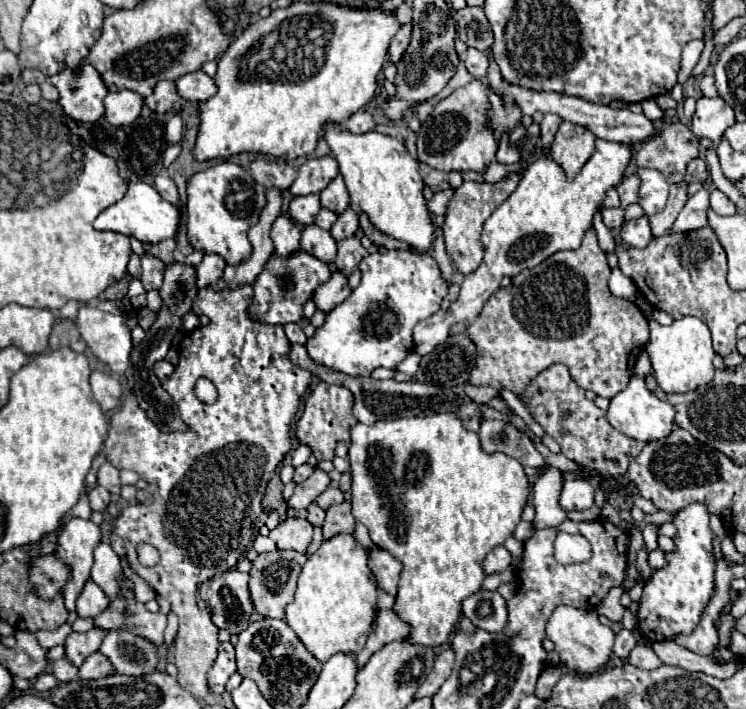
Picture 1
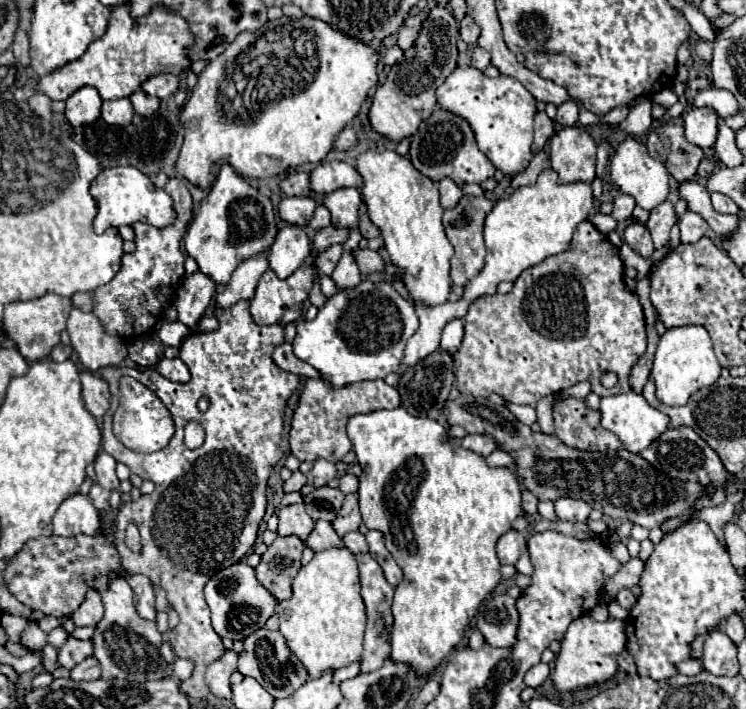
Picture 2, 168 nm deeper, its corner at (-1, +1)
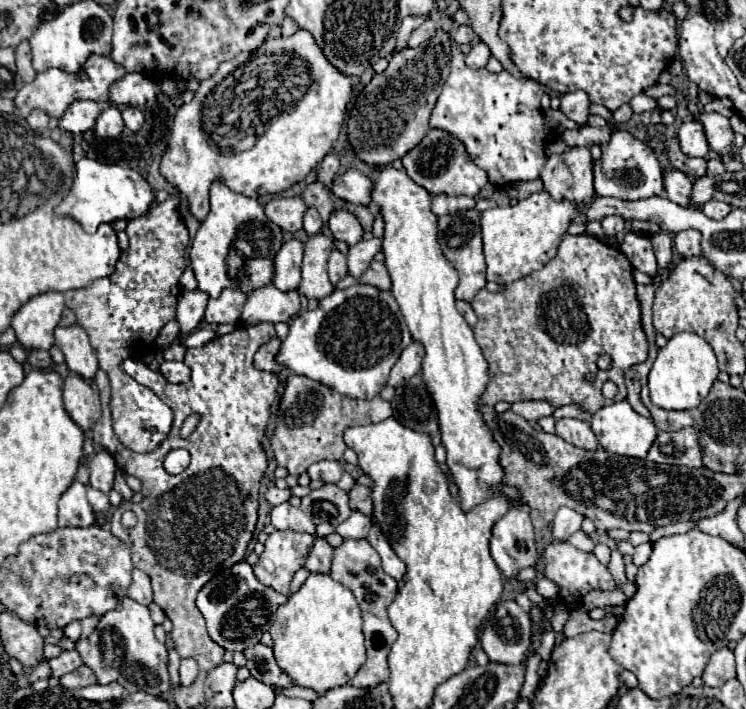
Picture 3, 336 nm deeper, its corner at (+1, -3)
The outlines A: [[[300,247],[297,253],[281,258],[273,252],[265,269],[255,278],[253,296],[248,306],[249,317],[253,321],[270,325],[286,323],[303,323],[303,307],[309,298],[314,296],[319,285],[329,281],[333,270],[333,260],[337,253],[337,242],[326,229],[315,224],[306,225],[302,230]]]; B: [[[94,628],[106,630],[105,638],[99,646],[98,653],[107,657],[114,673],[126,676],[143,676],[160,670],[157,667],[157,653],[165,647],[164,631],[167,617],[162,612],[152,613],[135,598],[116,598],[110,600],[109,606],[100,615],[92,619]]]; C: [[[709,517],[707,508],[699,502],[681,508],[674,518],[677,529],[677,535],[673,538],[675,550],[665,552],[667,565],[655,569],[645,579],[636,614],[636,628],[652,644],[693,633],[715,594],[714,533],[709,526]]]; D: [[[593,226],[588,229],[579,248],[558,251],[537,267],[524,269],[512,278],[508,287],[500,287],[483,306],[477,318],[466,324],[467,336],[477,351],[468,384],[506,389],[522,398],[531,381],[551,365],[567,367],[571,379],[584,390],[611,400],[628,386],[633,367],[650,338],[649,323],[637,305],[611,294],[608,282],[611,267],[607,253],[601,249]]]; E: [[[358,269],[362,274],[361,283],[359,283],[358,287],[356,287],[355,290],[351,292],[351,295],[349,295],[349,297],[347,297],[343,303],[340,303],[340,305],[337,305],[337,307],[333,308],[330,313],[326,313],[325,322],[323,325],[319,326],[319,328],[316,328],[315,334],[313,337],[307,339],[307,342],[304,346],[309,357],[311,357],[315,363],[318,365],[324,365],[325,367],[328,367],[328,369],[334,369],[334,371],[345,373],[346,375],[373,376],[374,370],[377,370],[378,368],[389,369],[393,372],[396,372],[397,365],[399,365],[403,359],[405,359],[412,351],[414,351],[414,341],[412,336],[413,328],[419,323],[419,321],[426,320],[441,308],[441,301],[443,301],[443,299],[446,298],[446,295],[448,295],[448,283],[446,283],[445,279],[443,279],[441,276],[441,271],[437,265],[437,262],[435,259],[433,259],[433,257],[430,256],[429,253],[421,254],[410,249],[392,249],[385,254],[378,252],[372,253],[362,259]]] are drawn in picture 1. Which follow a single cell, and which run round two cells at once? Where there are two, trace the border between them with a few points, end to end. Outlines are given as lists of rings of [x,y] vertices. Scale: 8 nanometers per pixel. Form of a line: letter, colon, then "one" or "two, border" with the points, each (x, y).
A: two, border (301, 250), (317, 256), (332, 267)
B: two, border (106, 631), (110, 628), (124, 628), (136, 635), (144, 636), (160, 649)
C: one
D: one
E: one

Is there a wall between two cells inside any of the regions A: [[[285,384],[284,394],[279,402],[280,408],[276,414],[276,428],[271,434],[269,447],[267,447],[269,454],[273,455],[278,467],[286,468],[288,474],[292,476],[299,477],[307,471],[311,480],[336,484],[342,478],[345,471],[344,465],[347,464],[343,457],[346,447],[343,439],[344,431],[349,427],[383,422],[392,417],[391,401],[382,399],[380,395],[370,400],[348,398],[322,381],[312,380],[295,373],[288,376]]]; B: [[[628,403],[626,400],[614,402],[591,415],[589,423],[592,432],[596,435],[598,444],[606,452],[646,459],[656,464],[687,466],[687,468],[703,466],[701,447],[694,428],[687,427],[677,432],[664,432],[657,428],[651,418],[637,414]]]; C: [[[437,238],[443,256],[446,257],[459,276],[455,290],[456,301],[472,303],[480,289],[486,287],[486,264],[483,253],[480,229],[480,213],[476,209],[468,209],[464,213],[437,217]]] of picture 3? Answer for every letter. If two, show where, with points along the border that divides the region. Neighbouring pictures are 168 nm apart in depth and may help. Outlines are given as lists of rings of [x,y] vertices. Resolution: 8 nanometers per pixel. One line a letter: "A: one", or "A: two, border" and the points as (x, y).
A: two, border (343, 465), (335, 459), (322, 459), (314, 462), (307, 470)
B: two, border (659, 430), (651, 444), (645, 458)
C: one

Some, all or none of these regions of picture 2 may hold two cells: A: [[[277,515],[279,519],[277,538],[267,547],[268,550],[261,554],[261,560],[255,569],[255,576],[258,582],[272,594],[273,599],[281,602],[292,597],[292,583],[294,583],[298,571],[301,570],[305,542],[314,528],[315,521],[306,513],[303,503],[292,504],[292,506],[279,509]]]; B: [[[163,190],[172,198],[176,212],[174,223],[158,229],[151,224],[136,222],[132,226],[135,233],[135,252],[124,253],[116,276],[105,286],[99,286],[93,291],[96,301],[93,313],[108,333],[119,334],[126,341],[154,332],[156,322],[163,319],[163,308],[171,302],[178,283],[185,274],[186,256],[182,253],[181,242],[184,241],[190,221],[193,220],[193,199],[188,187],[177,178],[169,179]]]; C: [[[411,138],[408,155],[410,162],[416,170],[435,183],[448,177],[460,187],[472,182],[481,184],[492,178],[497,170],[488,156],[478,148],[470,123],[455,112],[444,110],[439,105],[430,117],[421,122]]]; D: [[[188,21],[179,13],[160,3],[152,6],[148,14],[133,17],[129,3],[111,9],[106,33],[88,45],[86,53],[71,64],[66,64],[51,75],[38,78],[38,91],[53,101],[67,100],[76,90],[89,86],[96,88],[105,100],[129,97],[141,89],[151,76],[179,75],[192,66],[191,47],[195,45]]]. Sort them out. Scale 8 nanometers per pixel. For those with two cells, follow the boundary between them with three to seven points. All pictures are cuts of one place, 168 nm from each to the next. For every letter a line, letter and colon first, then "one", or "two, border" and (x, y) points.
A: two, border (277, 536), (295, 535), (304, 542)
B: one
C: one
D: one

